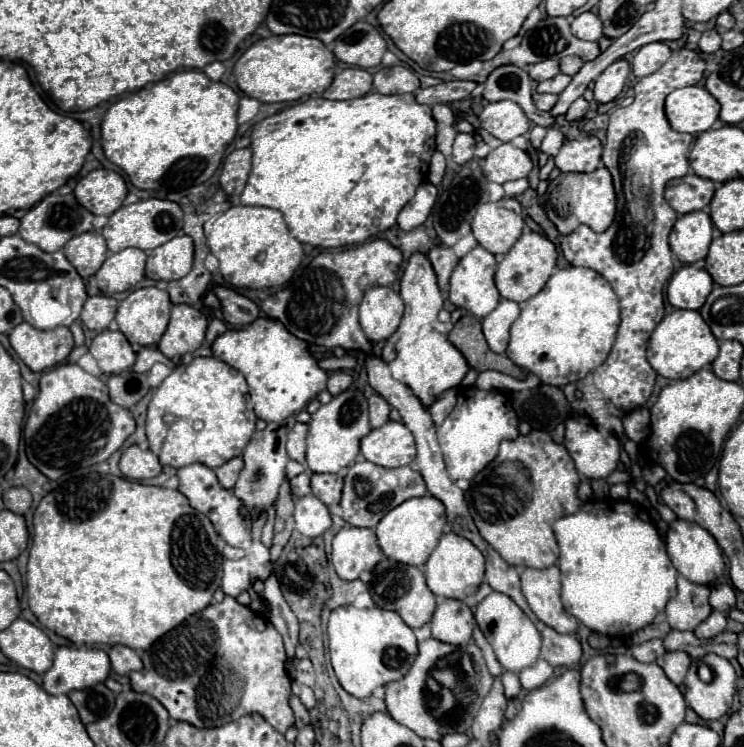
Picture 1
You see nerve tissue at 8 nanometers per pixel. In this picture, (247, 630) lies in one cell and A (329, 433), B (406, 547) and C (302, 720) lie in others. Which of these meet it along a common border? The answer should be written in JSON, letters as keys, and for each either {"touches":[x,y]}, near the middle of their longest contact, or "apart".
{"A":"apart","B":"apart","C":{"touches":[291,709]}}

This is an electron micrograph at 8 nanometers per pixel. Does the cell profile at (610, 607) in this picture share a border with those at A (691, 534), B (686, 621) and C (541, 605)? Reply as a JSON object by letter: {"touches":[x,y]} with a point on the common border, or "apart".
{"A":{"touches":[669,558]},"B":{"touches":[673,596]},"C":{"touches":[562,601]}}

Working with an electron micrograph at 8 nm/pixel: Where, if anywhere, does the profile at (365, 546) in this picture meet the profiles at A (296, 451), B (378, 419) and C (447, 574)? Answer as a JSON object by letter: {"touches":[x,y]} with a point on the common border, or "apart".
{"A":"apart","B":"apart","C":"apart"}

